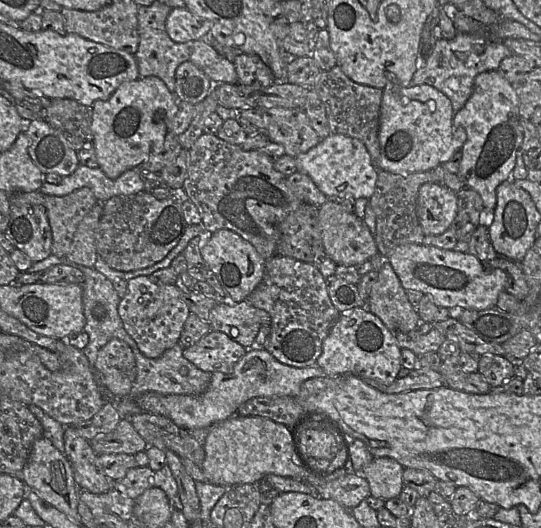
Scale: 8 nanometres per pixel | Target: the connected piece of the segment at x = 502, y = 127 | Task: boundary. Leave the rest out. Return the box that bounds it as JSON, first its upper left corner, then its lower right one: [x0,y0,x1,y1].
[454,70,522,212]

